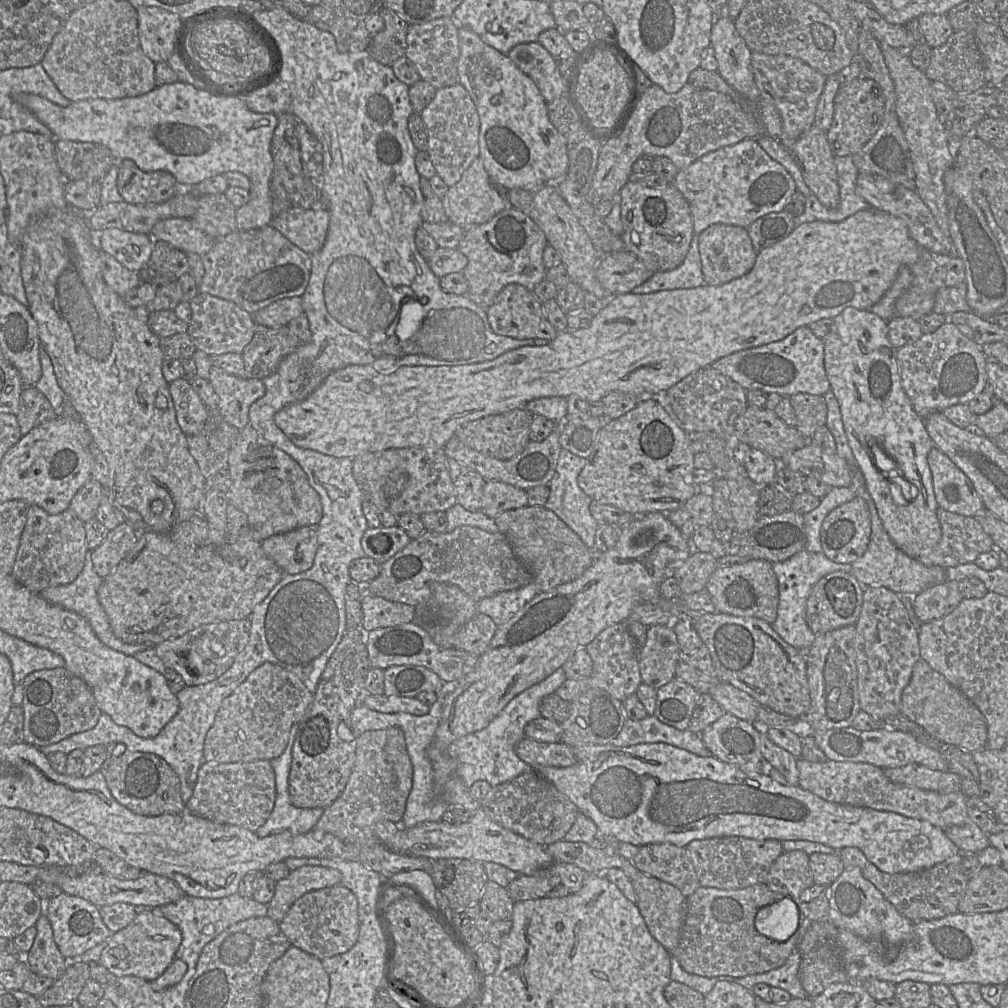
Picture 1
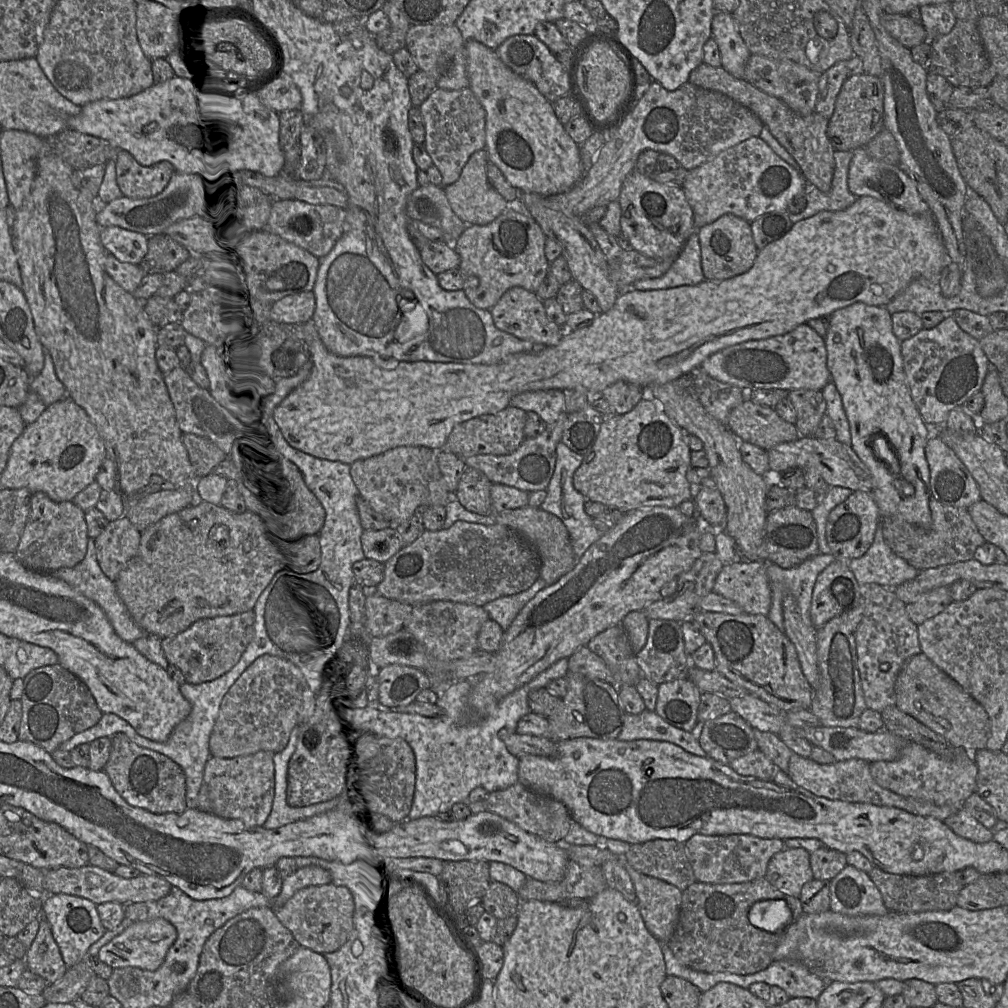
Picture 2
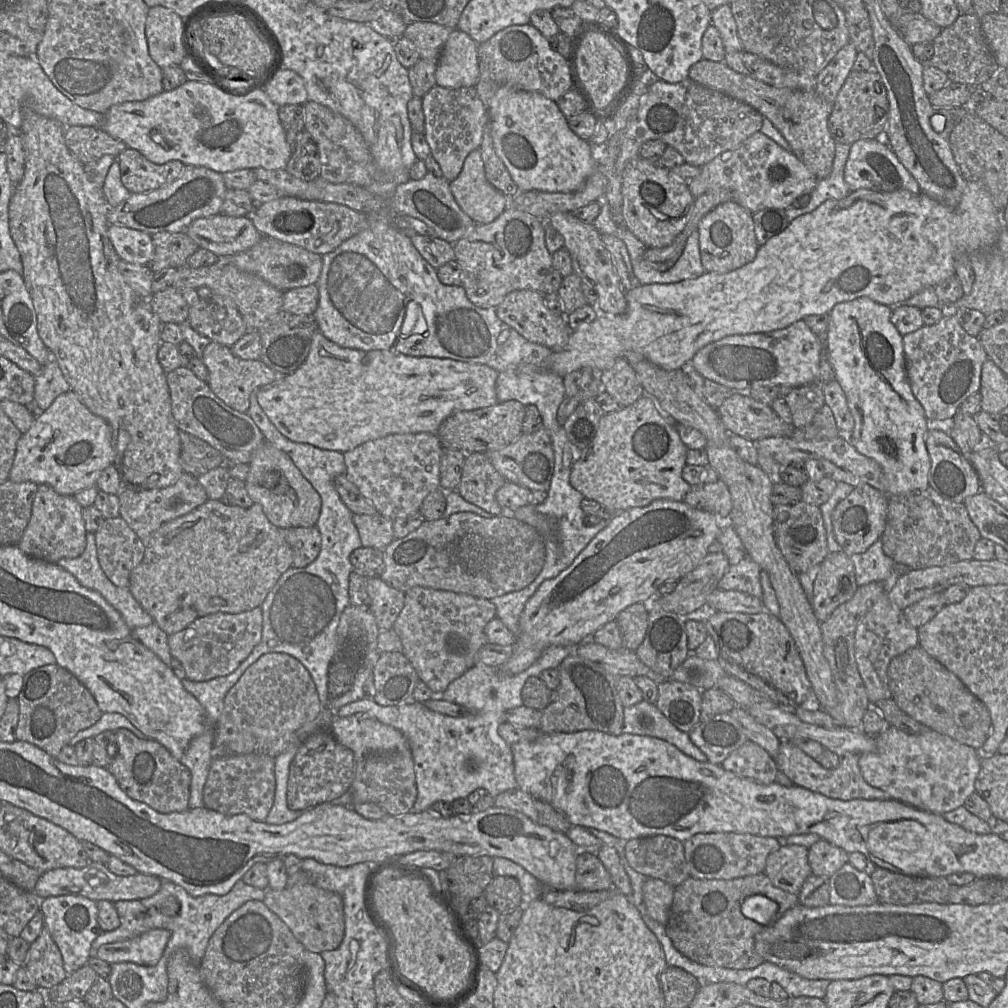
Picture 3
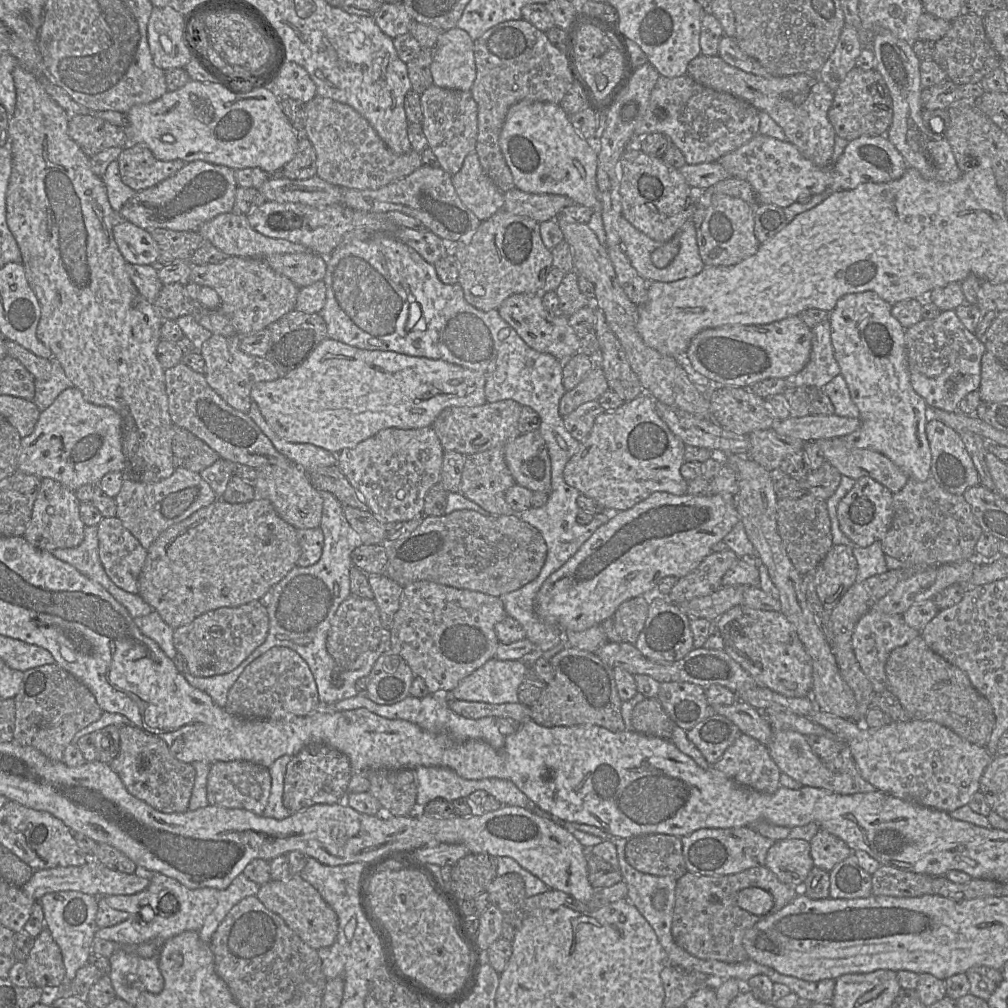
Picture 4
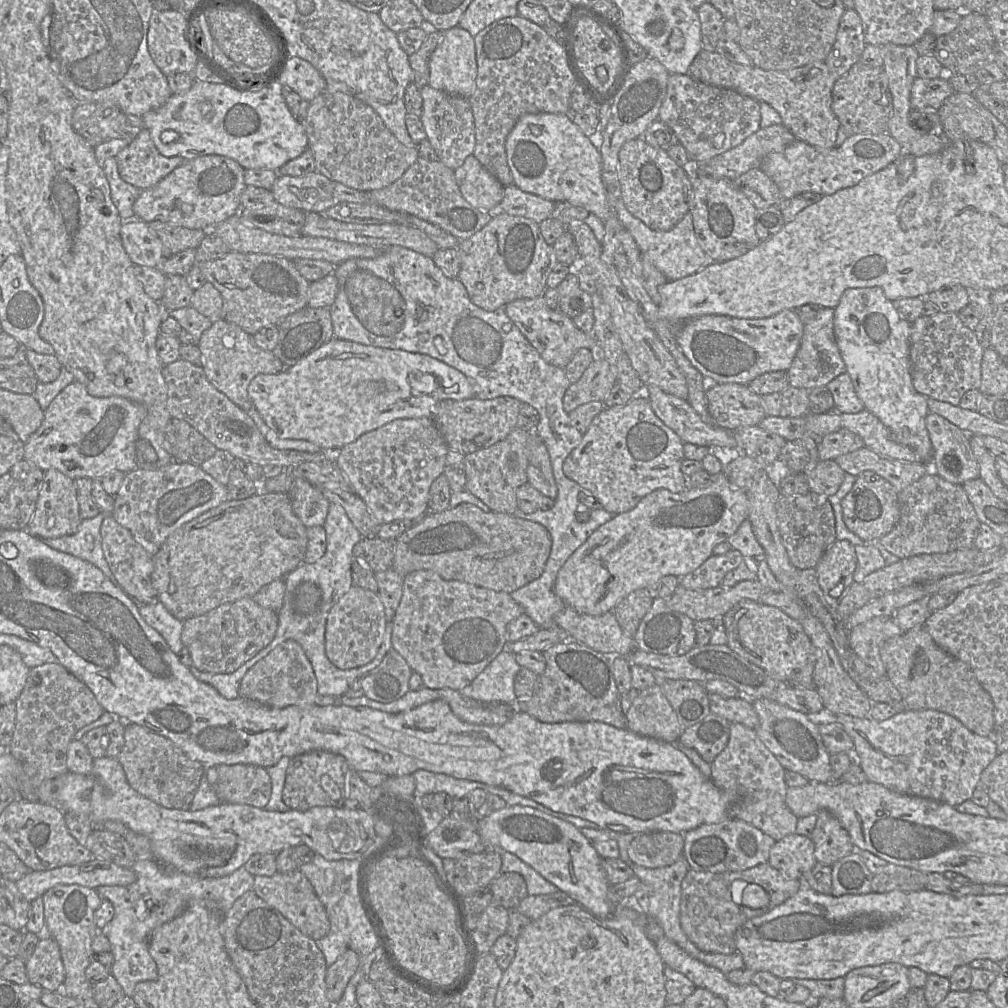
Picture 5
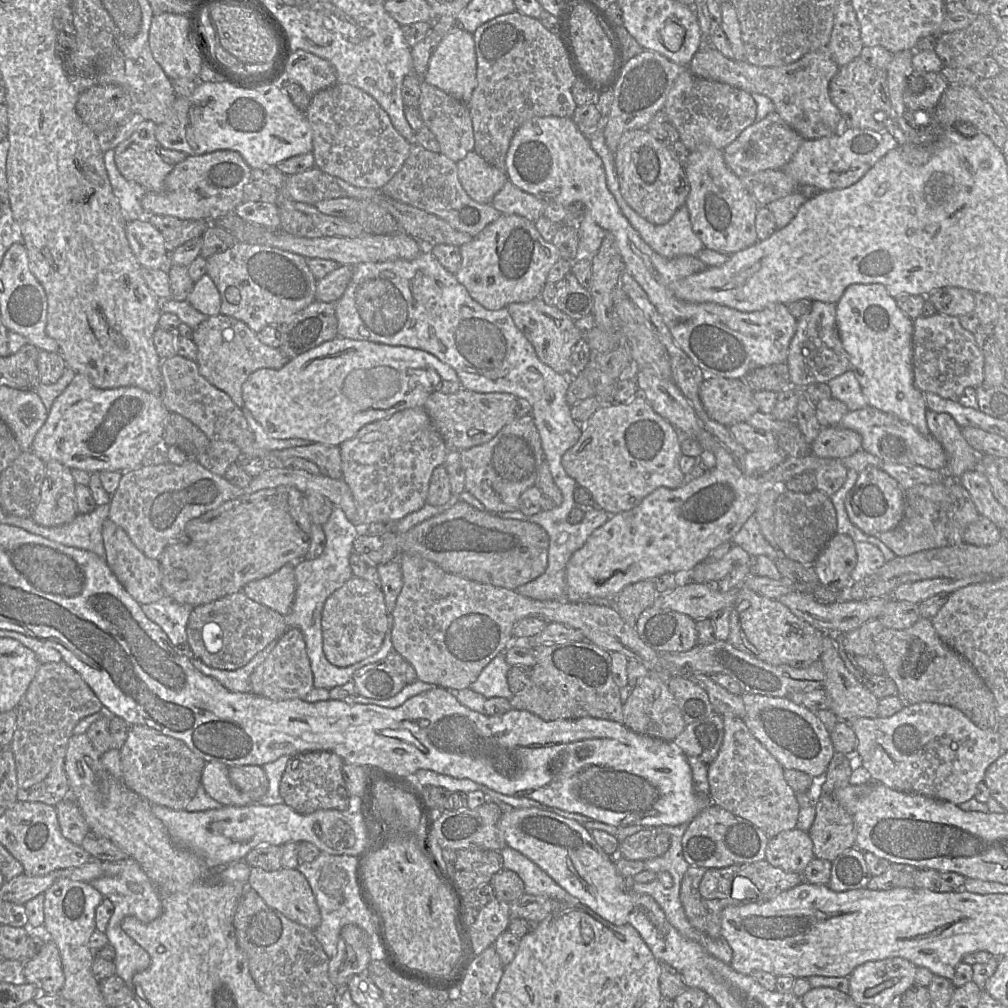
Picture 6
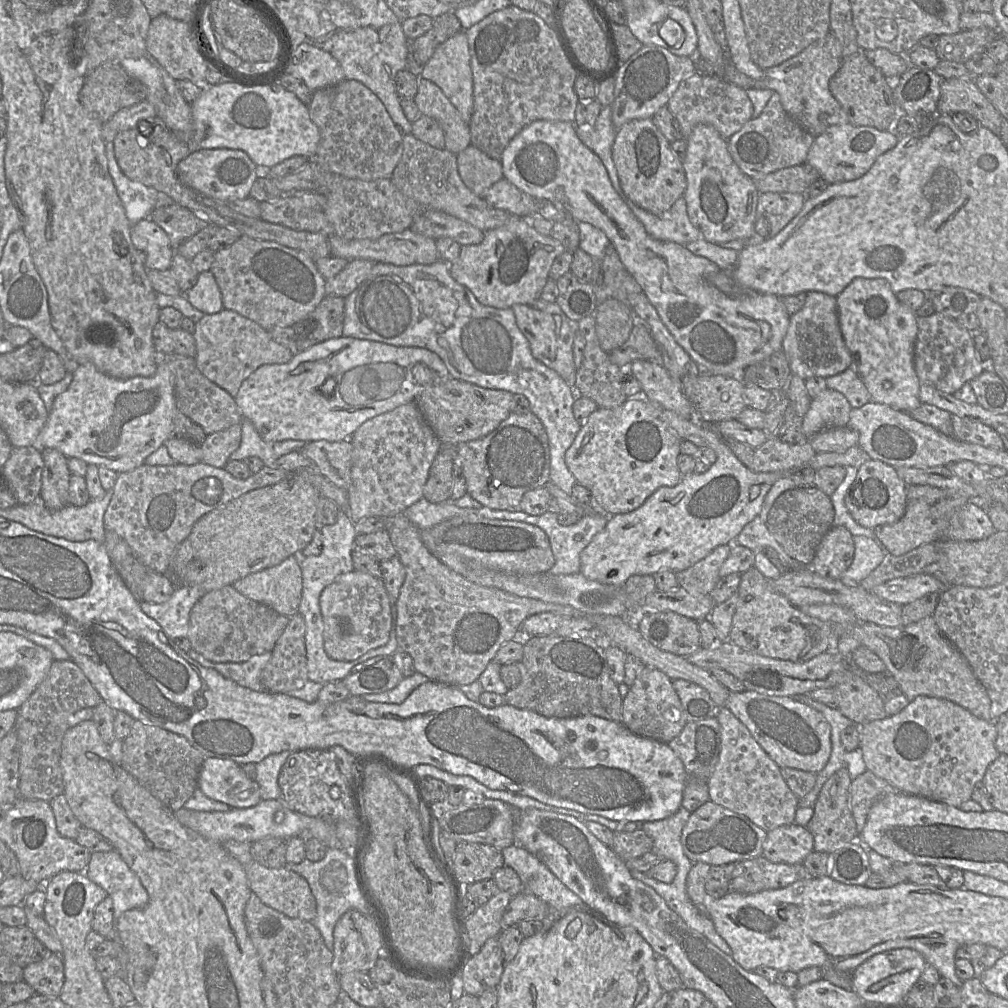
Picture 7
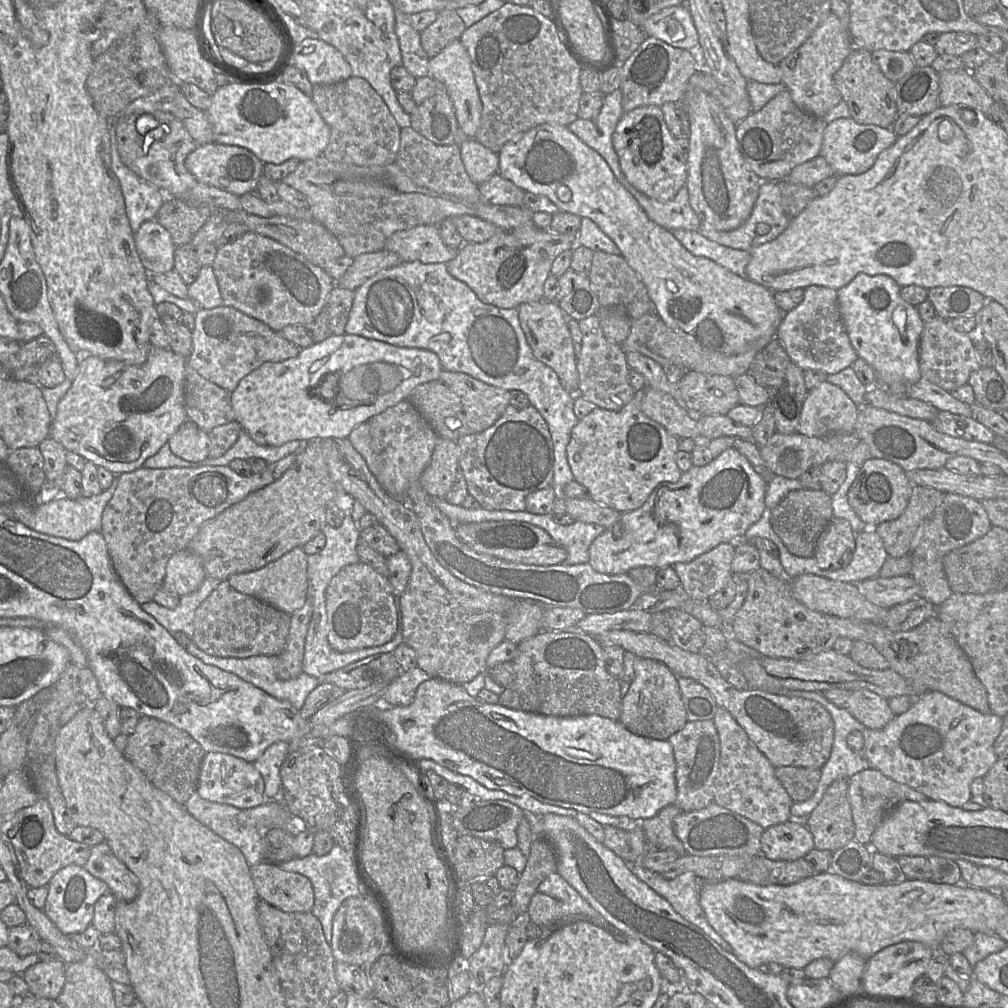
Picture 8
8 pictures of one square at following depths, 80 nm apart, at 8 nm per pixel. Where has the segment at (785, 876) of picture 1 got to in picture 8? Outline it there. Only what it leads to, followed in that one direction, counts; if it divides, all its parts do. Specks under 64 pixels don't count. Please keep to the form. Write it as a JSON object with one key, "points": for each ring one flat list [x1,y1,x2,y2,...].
{"points":[[795,818,764,829,760,842,761,854,775,861,804,858,815,848,806,824]]}

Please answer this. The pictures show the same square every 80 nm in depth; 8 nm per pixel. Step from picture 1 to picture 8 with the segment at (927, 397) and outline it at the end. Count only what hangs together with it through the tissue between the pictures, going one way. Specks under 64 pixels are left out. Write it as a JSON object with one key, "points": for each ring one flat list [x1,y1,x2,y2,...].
{"points":[[937,315,924,322,918,360,921,377,947,392,967,384,970,374,981,367,969,336,956,331,949,321]]}

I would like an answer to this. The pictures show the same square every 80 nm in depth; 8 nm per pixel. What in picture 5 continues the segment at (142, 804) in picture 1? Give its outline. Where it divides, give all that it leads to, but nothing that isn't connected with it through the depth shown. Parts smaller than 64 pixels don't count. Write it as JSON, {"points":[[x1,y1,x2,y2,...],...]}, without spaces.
{"points":[[127,724,124,747,118,757,127,782,142,796,168,809,188,810,206,766,192,760,171,740,138,724]]}

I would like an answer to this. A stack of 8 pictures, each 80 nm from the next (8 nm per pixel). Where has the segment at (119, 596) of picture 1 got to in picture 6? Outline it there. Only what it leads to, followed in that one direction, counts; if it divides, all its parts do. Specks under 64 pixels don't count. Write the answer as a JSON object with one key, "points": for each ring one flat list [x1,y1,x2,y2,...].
{"points":[[292,486,262,489,227,501,190,520,182,537,163,550,158,561,165,597,170,597,179,604,197,607,241,592,249,582,267,577,282,566,305,558,311,544,312,525,305,509,304,494]]}

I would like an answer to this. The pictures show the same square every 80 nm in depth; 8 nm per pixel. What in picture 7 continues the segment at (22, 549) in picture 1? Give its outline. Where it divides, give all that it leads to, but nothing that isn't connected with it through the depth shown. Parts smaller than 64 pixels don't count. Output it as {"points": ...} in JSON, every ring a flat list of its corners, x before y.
{"points":[[42,448,44,467,40,500,50,510,60,510,69,505,69,479,71,472,67,457,55,448]]}

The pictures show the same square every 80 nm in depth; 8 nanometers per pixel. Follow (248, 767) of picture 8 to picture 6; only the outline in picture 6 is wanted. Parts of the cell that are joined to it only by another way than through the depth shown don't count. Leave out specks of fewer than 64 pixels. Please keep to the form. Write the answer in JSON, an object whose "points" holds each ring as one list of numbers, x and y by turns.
{"points":[[219,762,205,764,201,785,206,793,223,806,243,807,251,804,249,795,233,785,228,774,229,767]]}

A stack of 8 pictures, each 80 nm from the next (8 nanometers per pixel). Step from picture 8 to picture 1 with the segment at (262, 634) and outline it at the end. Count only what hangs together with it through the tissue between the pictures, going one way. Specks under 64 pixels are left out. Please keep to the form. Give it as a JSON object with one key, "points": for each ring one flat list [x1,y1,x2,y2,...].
{"points":[[250,618,210,623,153,647,166,668,177,672,186,686,198,686,219,678,232,666,238,654,248,643,250,630]]}

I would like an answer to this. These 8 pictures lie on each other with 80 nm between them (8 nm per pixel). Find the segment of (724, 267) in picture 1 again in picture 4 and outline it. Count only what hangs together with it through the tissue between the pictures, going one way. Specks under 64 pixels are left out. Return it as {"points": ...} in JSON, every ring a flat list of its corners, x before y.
{"points":[[715,196,708,207,696,207,692,214,698,250,706,267,733,266,754,255,759,248,754,233,755,209,732,196]]}

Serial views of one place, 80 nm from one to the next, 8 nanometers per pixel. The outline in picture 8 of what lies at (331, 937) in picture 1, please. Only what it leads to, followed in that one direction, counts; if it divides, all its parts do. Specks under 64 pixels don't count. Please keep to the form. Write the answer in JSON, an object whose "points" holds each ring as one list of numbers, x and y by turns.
{"points":[[264,861,252,866,250,872,259,899,283,912,311,912,314,889,306,876]]}

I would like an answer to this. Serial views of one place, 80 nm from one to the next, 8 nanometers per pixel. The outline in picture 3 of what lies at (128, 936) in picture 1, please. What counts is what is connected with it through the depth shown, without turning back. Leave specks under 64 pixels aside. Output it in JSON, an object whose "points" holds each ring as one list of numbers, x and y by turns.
{"points":[[152,929,132,939,103,944,94,956,109,964,131,962,154,966,161,959,170,936,166,929]]}

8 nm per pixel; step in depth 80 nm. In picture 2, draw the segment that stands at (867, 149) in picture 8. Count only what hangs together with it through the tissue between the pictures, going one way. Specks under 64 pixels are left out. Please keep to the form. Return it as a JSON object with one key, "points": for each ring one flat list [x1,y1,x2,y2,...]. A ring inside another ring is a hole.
{"points":[[760,137,749,138,689,170,682,185,694,214,695,229,726,214,752,223,766,213,787,211,792,199,802,192,807,193,809,187,800,170,780,158],[865,147,853,150,848,172,848,187,857,197,871,196,912,215,930,214,928,204,921,197,916,183,900,165,893,165,875,159,867,153]]}

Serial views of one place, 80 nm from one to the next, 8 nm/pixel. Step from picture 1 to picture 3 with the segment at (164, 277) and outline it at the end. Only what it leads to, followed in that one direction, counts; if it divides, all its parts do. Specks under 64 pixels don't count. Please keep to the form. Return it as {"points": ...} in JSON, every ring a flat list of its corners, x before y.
{"points":[[157,232,151,237,154,254,147,266,153,272,185,266,189,257,199,248,185,232]]}

